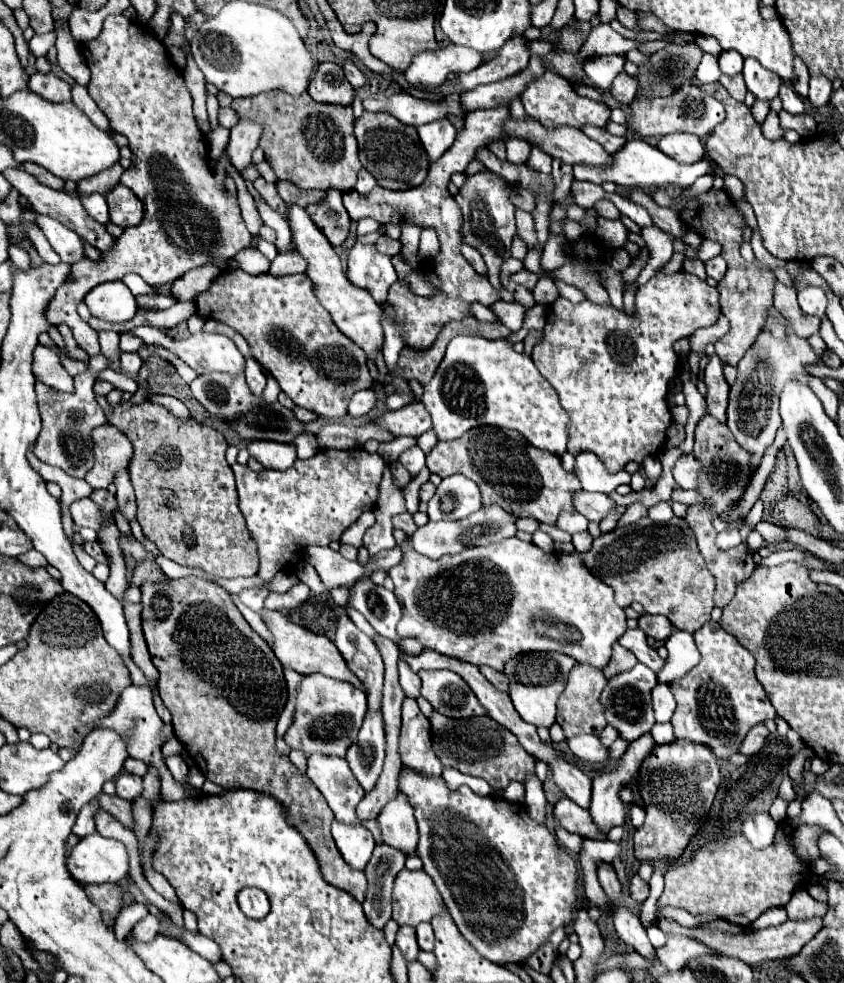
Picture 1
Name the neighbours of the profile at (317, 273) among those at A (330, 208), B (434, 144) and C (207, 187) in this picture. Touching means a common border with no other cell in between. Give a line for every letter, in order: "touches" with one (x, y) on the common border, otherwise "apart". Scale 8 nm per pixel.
A: touches (319, 229)
B: apart
C: apart

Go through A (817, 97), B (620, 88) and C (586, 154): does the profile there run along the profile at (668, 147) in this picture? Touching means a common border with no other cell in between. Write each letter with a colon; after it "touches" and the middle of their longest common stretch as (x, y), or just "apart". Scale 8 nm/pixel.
A: apart
B: apart
C: apart

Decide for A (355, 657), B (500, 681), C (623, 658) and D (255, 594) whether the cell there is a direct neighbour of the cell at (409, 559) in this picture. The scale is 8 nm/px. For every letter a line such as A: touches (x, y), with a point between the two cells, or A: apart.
A: apart
B: touches (491, 666)
C: touches (611, 654)
D: apart

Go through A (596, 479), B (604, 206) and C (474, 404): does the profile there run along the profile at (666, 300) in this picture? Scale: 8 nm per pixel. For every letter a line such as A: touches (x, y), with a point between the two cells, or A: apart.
A: touches (600, 462)
B: apart
C: touches (557, 396)

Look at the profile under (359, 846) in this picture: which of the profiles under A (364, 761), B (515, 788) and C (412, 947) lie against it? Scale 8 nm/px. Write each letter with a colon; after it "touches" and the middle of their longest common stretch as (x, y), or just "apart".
A: apart
B: apart
C: apart

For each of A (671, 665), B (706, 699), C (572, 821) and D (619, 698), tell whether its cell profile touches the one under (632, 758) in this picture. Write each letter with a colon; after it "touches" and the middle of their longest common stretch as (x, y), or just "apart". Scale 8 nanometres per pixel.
A: apart
B: apart
C: touches (595, 822)
D: touches (639, 737)

